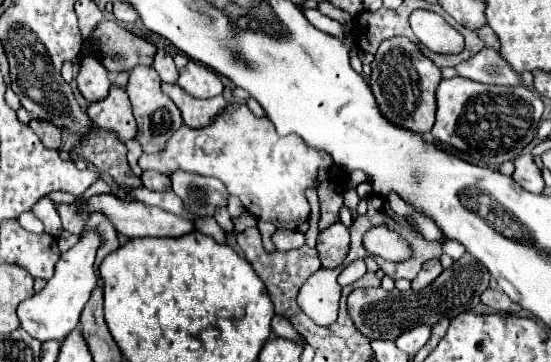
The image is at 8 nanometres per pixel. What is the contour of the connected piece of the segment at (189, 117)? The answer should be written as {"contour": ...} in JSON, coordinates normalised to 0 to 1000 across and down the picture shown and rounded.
{"contour":[[[296,229],[292,246],[321,290],[321,301],[328,307],[332,340],[339,351],[347,351],[347,356],[376,351],[379,340],[387,340],[387,329],[412,290],[412,279],[405,273],[405,262],[383,268],[383,273],[347,273],[347,262],[339,262],[325,235],[303,235],[303,229]]]}

